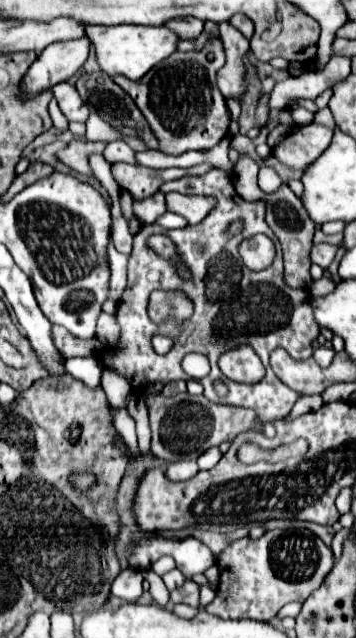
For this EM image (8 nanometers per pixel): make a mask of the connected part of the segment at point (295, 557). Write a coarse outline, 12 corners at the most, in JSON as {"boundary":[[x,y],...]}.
{"boundary":[[269,530],[217,560],[209,612],[269,622],[333,566],[309,530]]}

